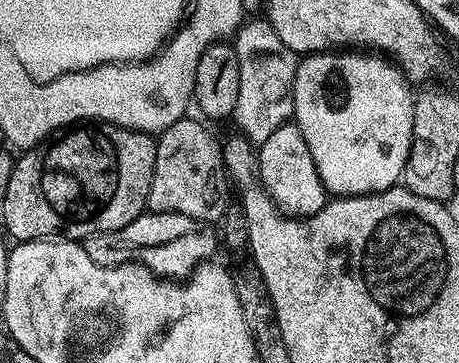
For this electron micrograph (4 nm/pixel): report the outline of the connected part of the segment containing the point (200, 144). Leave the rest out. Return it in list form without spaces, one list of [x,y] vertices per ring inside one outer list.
[[[191,116],[177,120],[169,128],[158,135],[155,143],[155,167],[153,168],[153,184],[149,188],[147,210],[152,214],[184,214],[204,224],[215,224],[227,213],[227,178],[229,172],[225,160],[210,132],[202,126],[202,121],[194,122]]]

